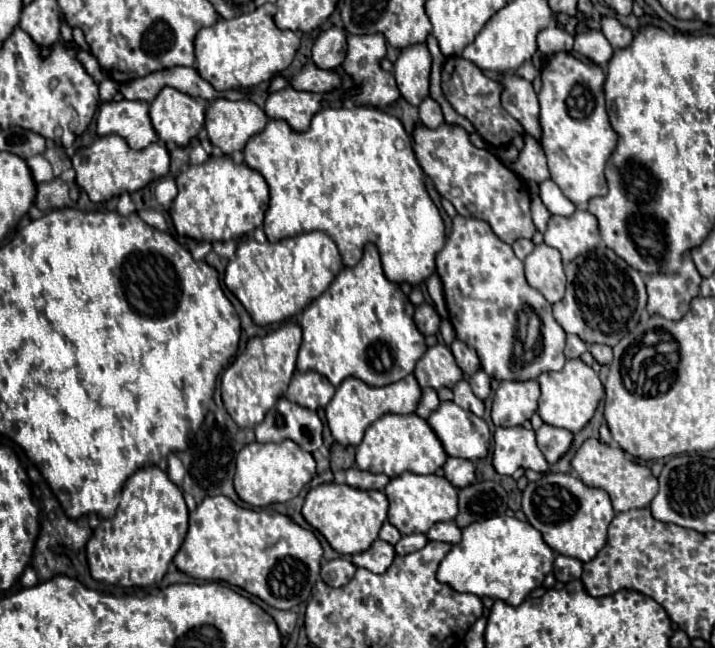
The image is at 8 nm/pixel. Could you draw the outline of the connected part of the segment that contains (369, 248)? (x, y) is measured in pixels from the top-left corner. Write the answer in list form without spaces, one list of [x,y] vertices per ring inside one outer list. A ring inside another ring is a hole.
[[[367,244],[359,264],[353,268],[343,268],[331,286],[305,308],[299,322],[303,328],[303,344],[299,348],[297,370],[317,370],[319,374],[325,374],[333,386],[339,386],[349,376],[355,376],[369,386],[387,386],[399,382],[413,372],[413,366],[427,350],[425,336],[417,330],[413,312],[415,306],[401,292],[399,284],[387,280],[375,244]]]

